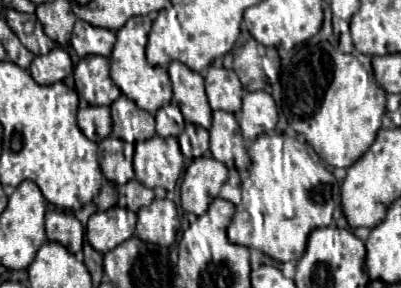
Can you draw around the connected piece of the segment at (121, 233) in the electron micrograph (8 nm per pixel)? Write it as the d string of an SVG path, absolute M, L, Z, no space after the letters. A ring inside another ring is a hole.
M117 206L105 212L94 212L88 220L88 226L86 226L86 238L88 238L88 242L92 244L94 250L106 254L112 248L116 248L120 242L124 242L134 235L136 221L135 212Z

